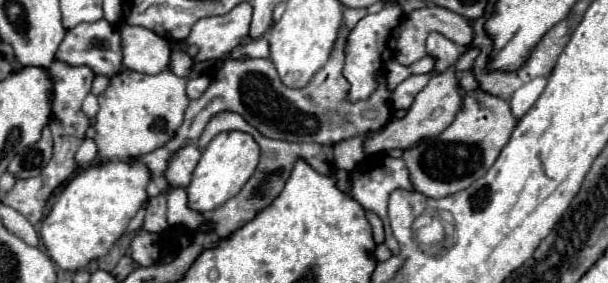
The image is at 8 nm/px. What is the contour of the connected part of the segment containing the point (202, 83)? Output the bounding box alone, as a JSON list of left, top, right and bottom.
[187,74,211,100]

